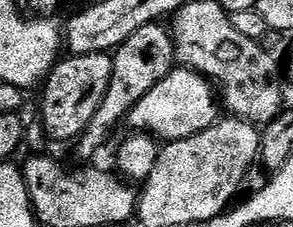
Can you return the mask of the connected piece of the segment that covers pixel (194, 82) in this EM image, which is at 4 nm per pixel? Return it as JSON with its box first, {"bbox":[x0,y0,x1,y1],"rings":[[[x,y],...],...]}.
{"bbox":[126,66,220,142],"rings":[[[176,66],[171,69],[170,74],[161,78],[161,82],[157,82],[157,86],[153,86],[153,90],[149,90],[149,94],[145,94],[145,98],[141,98],[141,102],[137,102],[137,106],[133,106],[126,123],[132,124],[136,133],[150,133],[160,141],[170,142],[201,134],[201,130],[210,128],[220,116],[217,92],[211,81],[192,68]]]}

